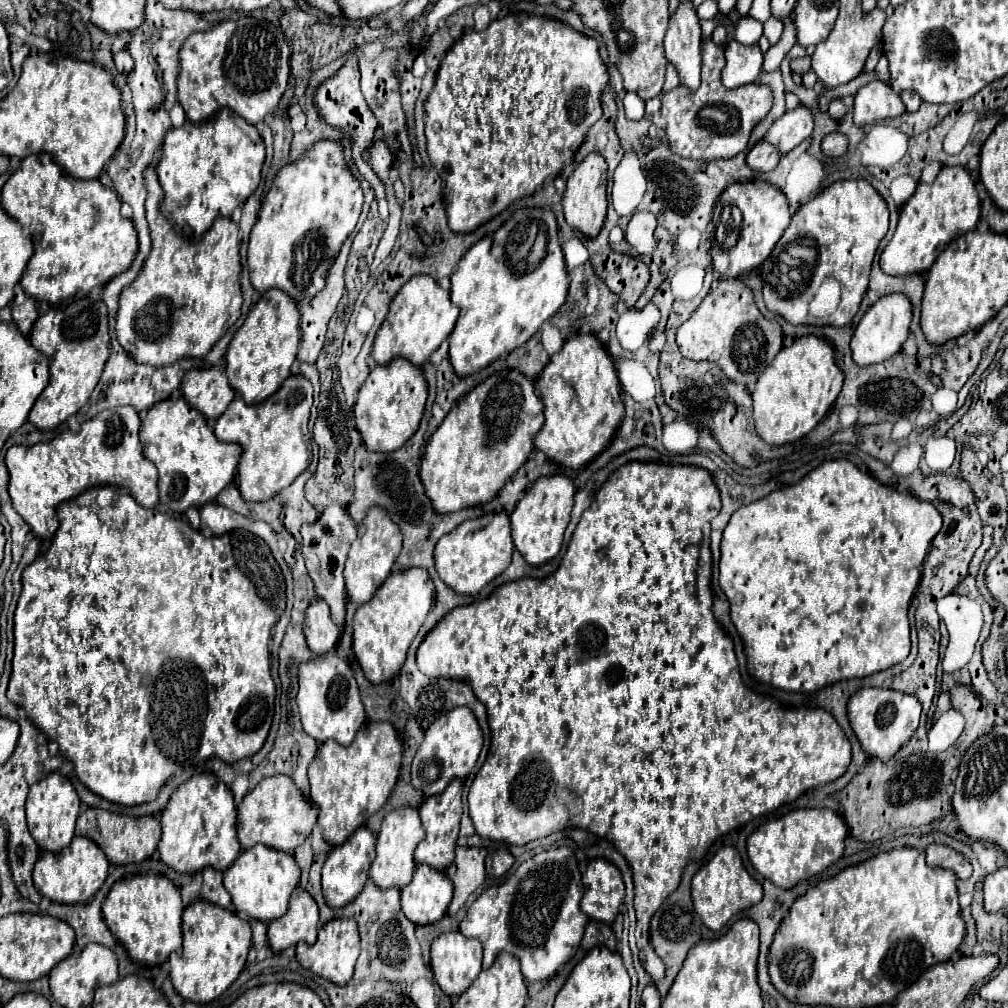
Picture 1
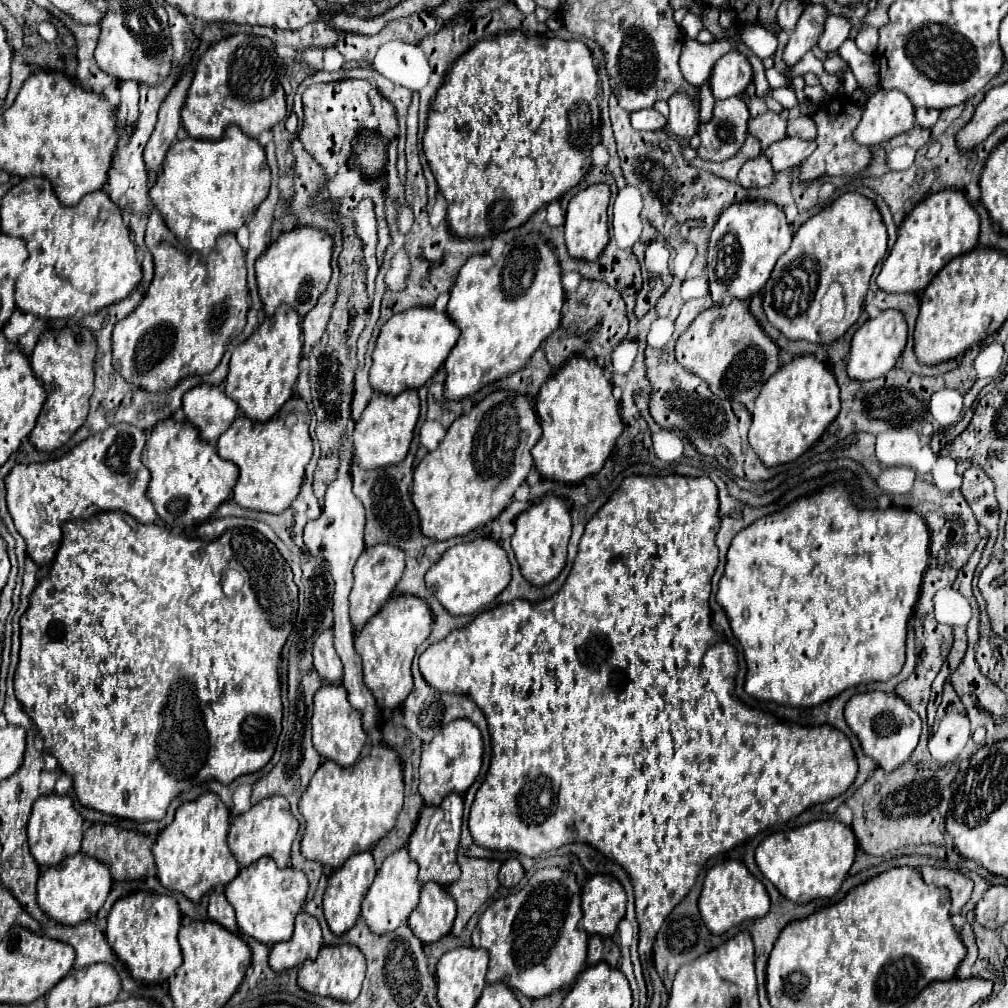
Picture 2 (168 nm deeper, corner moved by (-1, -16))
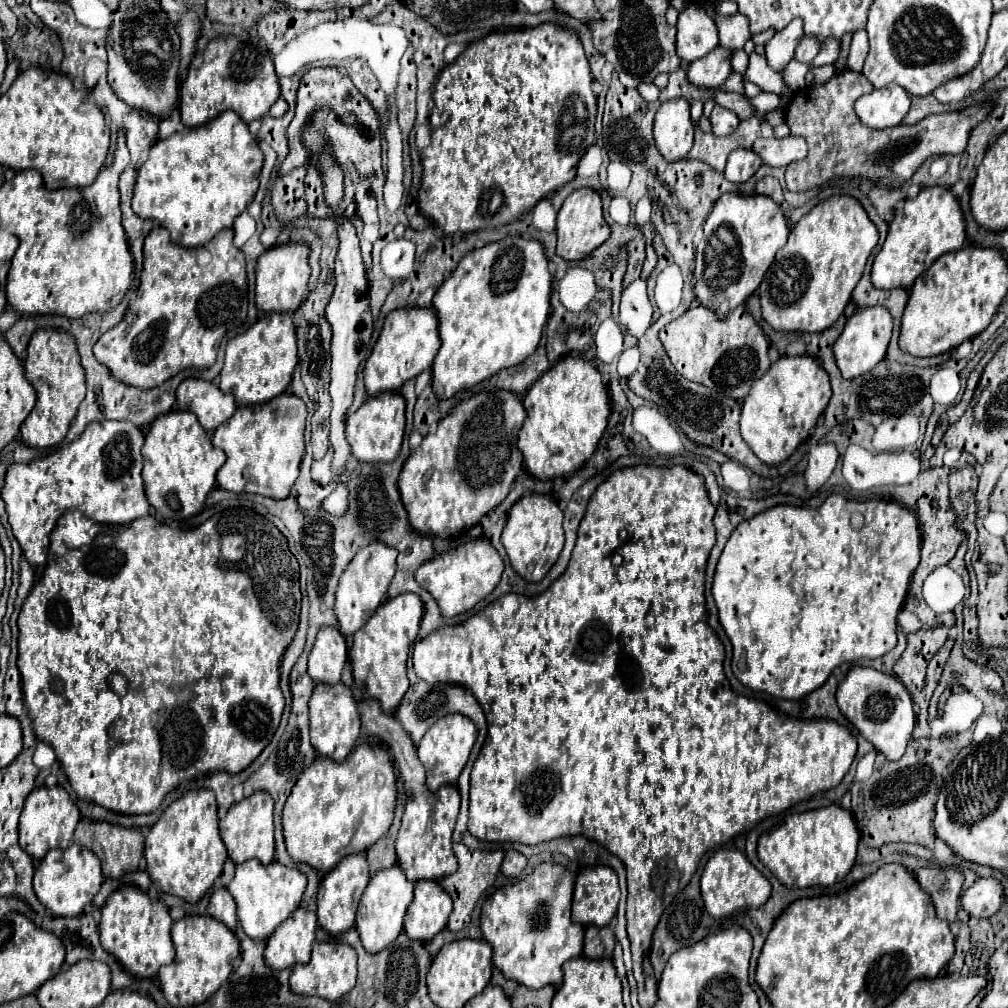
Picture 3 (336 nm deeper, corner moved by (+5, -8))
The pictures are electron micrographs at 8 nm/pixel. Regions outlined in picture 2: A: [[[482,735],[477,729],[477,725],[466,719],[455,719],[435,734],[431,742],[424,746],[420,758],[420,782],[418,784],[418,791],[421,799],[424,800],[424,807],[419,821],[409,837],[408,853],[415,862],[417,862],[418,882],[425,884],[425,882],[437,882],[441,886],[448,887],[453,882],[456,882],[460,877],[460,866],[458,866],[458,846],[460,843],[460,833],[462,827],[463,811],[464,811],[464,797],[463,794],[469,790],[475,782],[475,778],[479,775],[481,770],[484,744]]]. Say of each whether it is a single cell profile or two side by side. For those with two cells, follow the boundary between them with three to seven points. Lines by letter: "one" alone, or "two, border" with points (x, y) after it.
A: two, border (462, 795), (453, 792), (437, 805), (424, 805)

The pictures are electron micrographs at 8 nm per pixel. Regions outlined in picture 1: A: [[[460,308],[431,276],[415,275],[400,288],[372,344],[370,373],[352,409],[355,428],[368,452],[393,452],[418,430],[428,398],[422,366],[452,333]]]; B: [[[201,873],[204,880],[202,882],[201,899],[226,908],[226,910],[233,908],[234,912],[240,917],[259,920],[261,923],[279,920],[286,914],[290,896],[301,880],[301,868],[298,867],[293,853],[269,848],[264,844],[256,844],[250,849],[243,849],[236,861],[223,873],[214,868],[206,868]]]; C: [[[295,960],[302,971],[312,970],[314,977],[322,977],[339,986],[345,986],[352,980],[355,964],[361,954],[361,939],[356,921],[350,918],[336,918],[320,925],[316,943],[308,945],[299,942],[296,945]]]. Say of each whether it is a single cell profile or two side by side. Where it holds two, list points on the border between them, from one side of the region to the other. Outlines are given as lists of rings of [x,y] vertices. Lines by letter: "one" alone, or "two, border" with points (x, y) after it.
A: two, border (374, 363), (383, 365), (394, 357), (404, 357), (421, 367)
B: two, border (223, 873), (222, 882), (231, 898), (233, 907)
C: one

